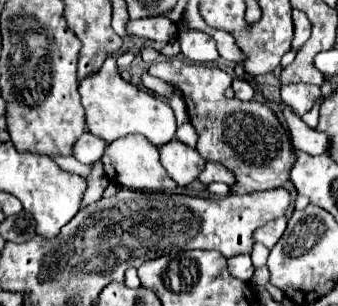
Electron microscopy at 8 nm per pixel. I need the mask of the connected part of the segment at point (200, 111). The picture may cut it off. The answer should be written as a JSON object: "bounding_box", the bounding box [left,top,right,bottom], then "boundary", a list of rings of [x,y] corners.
{"bounding_box":[147,58,295,194],"boundary":[[[159,58],[149,66],[147,72],[181,88],[189,120],[199,134],[197,152],[205,160],[219,160],[235,172],[237,184],[233,186],[233,190],[237,194],[271,190],[287,182],[289,170],[295,162],[287,132],[283,130],[271,108],[267,108],[265,104],[225,98],[225,86],[233,82],[231,74],[203,64],[189,64],[179,58]]]}

